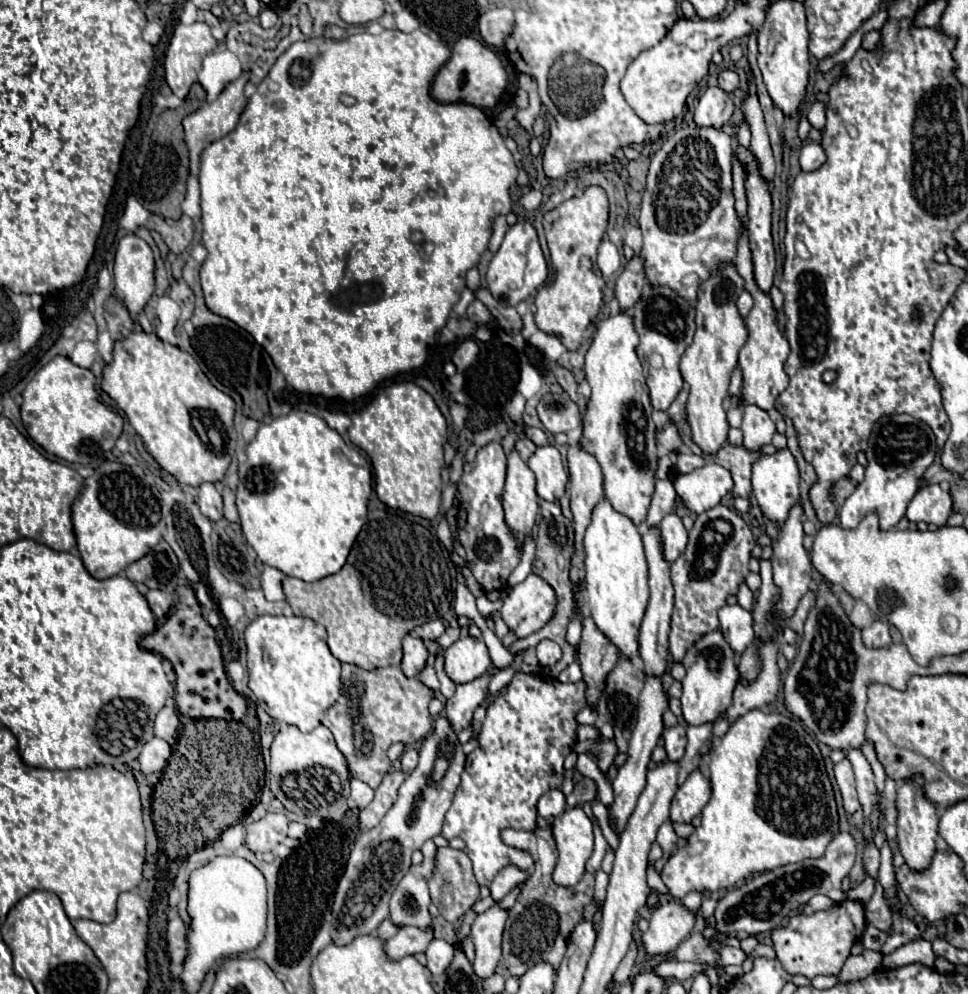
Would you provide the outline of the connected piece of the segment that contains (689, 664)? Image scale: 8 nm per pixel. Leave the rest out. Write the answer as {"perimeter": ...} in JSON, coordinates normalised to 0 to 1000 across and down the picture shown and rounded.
{"perimeter":[[[744,635],[729,637],[725,643],[717,647],[717,651],[709,657],[705,665],[709,673],[709,681],[705,685],[705,717],[711,729],[727,729],[744,723],[746,717],[756,709],[756,695],[762,683],[762,673],[758,665],[758,657],[754,649],[748,645]]]}

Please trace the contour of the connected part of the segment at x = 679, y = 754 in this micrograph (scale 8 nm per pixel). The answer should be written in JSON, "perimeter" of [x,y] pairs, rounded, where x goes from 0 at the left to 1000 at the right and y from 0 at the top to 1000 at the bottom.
{"perimeter":[[[705,729],[686,733],[686,754],[690,760],[690,766],[702,766],[707,762],[707,754],[709,754],[709,733]]]}

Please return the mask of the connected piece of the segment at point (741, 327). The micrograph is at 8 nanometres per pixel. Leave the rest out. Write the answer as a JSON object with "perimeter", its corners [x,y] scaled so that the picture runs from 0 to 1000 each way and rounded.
{"perimeter":[[[758,265],[744,267],[740,277],[733,277],[723,285],[721,303],[719,303],[719,335],[715,347],[707,353],[702,363],[705,381],[713,389],[709,418],[715,430],[715,442],[727,452],[727,456],[740,456],[752,442],[752,424],[746,409],[748,399],[752,397],[754,375],[762,365],[762,353],[773,341],[773,331],[769,321],[762,315],[760,301],[769,293],[769,281],[760,273]]]}

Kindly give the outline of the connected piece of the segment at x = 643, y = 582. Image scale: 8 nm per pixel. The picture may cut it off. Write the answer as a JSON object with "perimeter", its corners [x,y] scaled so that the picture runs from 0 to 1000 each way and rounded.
{"perimeter":[[[622,502],[612,514],[612,526],[603,538],[607,613],[616,631],[630,643],[647,663],[659,657],[659,635],[669,609],[669,568],[663,552],[663,540],[657,528],[634,514],[628,502]]]}

